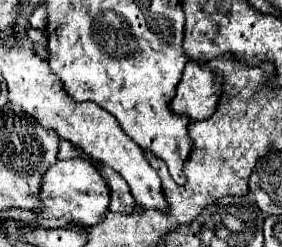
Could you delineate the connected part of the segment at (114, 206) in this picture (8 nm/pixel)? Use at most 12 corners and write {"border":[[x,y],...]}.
{"border":[[99,166],[111,188],[111,212],[131,214],[135,200],[109,166]]}

